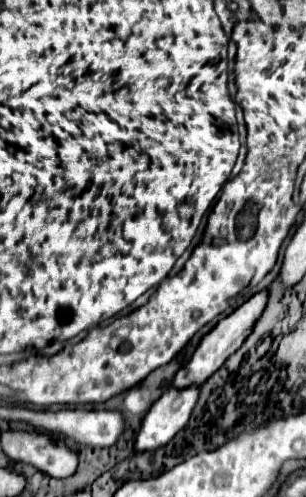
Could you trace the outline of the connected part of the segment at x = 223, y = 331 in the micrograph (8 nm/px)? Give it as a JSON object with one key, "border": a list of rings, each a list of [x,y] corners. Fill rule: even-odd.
{"border":[[[268,290],[256,292],[256,294],[254,294],[250,300],[246,300],[240,308],[236,308],[236,310],[234,310],[232,314],[228,314],[226,318],[222,318],[222,320],[200,340],[200,344],[198,344],[198,348],[196,348],[192,360],[186,364],[186,372],[178,372],[178,374],[176,374],[174,386],[176,386],[176,388],[186,388],[186,386],[190,386],[190,384],[198,384],[198,386],[204,384],[204,382],[228,360],[228,356],[232,356],[232,354],[242,346],[242,342],[248,338],[248,334],[252,332],[256,320],[262,316],[262,312],[264,312],[264,308],[266,308],[268,294],[270,294]]]}

